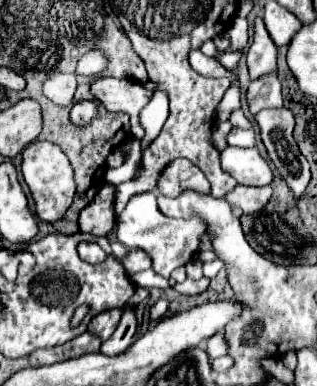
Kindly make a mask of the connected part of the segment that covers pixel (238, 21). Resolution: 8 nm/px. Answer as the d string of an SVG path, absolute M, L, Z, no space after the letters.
M236 16L236 18L232 20L232 26L230 26L228 34L230 34L232 50L236 50L236 48L246 48L246 44L248 44L248 22L246 22L244 18Z

